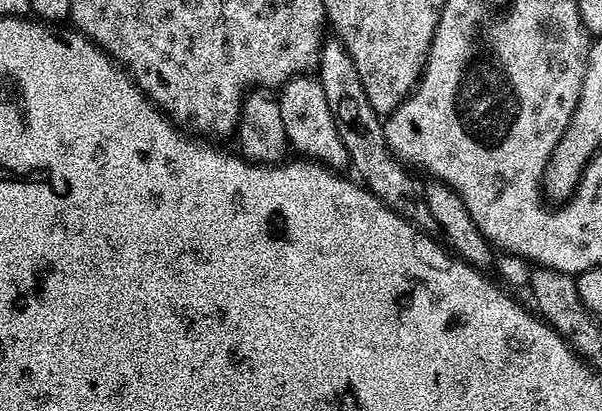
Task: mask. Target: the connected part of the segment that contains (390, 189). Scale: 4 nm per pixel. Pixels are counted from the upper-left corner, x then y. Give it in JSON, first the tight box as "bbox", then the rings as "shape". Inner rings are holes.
{"bbox":[317,38,436,232],"shape":[[[329,38],[322,43],[317,79],[325,92],[327,104],[348,151],[350,165],[352,169],[355,168],[358,174],[356,177],[362,185],[376,198],[387,203],[397,214],[404,215],[418,229],[426,232],[434,231],[436,229],[434,217],[431,216],[424,197],[421,197],[418,191],[416,194],[404,163],[394,157],[389,150],[386,137],[383,136],[382,117],[369,104],[352,58],[338,39]]]}

